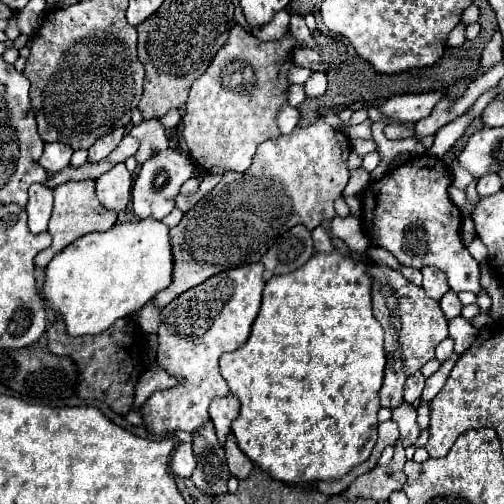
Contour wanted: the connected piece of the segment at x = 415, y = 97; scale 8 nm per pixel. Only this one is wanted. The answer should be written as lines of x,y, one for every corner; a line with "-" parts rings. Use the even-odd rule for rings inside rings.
440,90
432,92
422,92
422,94
402,94
402,96
392,96
380,110
394,120
404,120
404,122
418,122
426,116
432,114
434,106
442,100

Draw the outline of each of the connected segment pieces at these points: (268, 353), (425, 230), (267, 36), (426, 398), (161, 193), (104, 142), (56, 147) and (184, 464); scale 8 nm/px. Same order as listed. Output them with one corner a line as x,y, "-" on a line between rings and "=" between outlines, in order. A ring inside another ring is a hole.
334,248
328,254
314,254
308,264
300,266
292,274
274,276
266,282
262,292
262,306
258,312
258,318
254,320
250,338
244,348
238,348
232,354
220,356
220,372
226,378
230,392
240,400
240,416
232,422
232,432
236,436
236,442
240,450
258,464
264,472
268,472
274,480
286,482
286,484
310,484
310,482
334,482
346,476
352,468
366,462
374,444
376,444
376,428
378,418
376,412
380,410
378,390
382,388
382,376
386,366
386,352
384,352
384,330
380,322
372,314
372,278
368,274
368,268
362,260
356,260
352,254
342,254
338,248
=
420,156
420,158
414,158
412,162
402,164
400,168
394,168
382,180
370,184
370,188
364,192
366,232
368,232
368,238
372,240
372,244
386,248
402,266
412,266
412,268
436,266
448,276
448,284
454,292
470,290
470,292
478,294
482,290
480,266
460,242
462,216
460,216
460,210
454,206
454,202
448,196
448,186
450,186
450,174
448,174
444,162
438,158
=
280,10
272,18
272,22
254,30
254,36
260,40
280,40
288,34
288,24
290,24
290,14
286,10
=
454,354
452,360
446,360
446,362
438,368
438,372
432,374
432,376
426,380
426,388
424,388
422,396
420,396
420,402
430,402
430,400
442,390
442,386
444,386
444,382
446,382
446,376
448,376
448,372
452,370
452,364
454,364
456,360
458,360
458,354
=
172,148
158,152
148,162
144,162
138,172
138,178
134,182
134,188
132,188
132,204
134,204
136,220
146,220
146,218
162,220
164,216
168,216
176,208
174,198
180,194
180,186
188,178
192,178
192,174
194,174
192,160
186,154
172,150
=
116,128
114,132
110,132
108,136
102,136
100,140
96,140
96,144
92,144
92,148
88,150
88,162
100,162
104,160
124,137
125,128
=
52,142
44,146
44,154
38,162
44,170
48,170
50,174
56,174
70,164
70,158
72,158
72,148
60,142
=
178,444
174,456
172,456
172,470
180,478
190,478
196,468
196,456
192,450
192,444

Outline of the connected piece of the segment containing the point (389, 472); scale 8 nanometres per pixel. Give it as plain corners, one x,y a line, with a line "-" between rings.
396,440
394,448
396,448
394,458
386,466
376,466
372,472
356,478
350,484
350,488
344,492
344,496
350,500
362,496
376,502
388,502
392,492
402,490
402,486
406,484
406,474
404,474
406,454
400,440

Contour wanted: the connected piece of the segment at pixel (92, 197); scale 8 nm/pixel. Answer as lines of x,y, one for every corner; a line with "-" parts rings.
80,180
80,182
66,182
54,188
54,212
48,224
48,232
52,234
52,244
48,250
42,250
36,256
36,264
40,268
46,268
48,262
62,252
66,246
70,246
74,240
90,234
90,232
106,232
116,224
116,214
108,212
96,198
94,180

